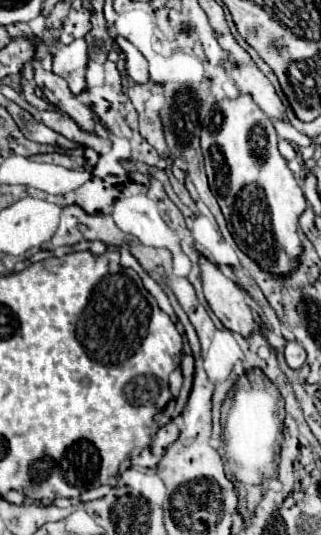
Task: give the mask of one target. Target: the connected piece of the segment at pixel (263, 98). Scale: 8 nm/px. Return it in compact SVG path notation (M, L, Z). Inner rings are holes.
M245 67L245 69L233 69L233 79L237 81L239 89L243 93L249 93L253 97L253 101L273 119L281 119L283 117L283 103L277 97L273 85L267 81L267 77L255 69L255 67Z

